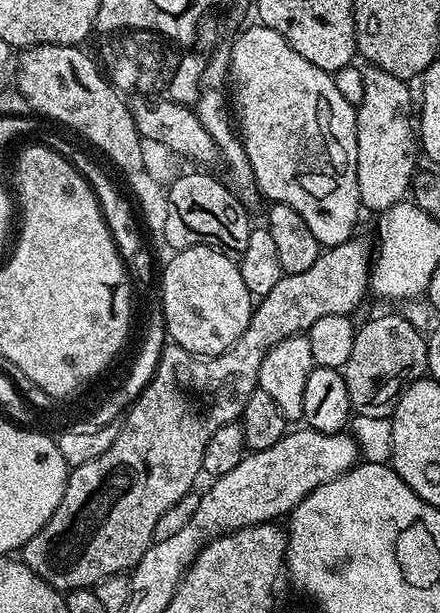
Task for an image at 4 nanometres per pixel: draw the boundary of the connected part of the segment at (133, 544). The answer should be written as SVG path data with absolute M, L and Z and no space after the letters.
M350 239L322 248L321 254L307 267L307 271L284 274L275 288L267 291L265 297L256 302L253 320L239 335L239 339L218 357L199 357L188 353L183 347L166 344L154 377L146 389L129 405L120 422L119 439L91 463L71 470L63 499L51 515L51 519L26 545L19 550L20 560L35 575L39 575L51 588L68 591L70 589L93 589L101 581L114 575L128 574L143 559L149 546L153 544L155 523L163 516L163 511L171 503L179 503L183 495L194 488L197 476L202 476L203 451L207 439L219 431L219 427L234 424L240 418L247 399L258 388L259 367L271 347L288 337L308 334L315 319L323 315L349 315L353 308L364 299L369 288L371 272L371 249L358 239Z

